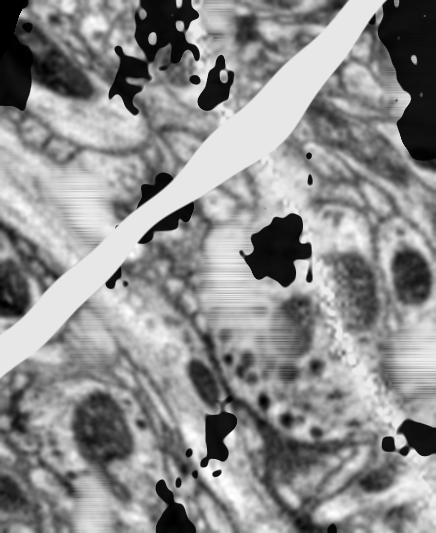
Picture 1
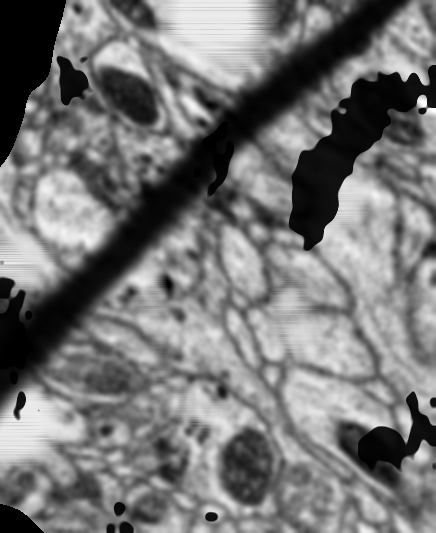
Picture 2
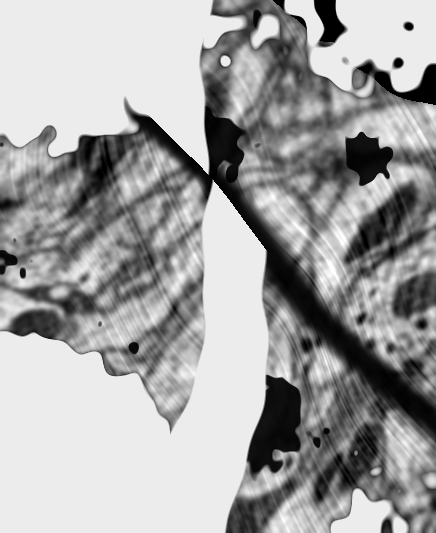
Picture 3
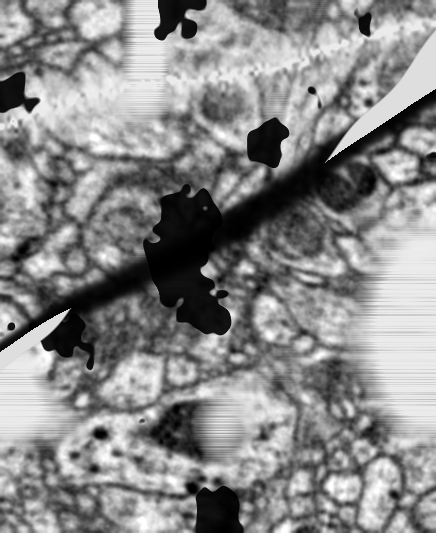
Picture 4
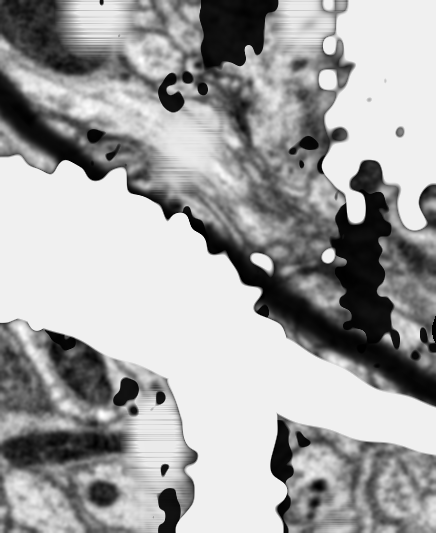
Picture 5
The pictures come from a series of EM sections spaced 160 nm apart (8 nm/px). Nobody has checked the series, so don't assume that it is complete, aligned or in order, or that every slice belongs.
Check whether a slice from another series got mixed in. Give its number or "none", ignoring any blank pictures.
4

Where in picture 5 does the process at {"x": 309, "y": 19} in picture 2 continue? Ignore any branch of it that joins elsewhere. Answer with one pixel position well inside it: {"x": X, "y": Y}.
{"x": 158, "y": 61}

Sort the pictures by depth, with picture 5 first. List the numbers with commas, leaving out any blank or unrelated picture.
5, 1, 2, 3

